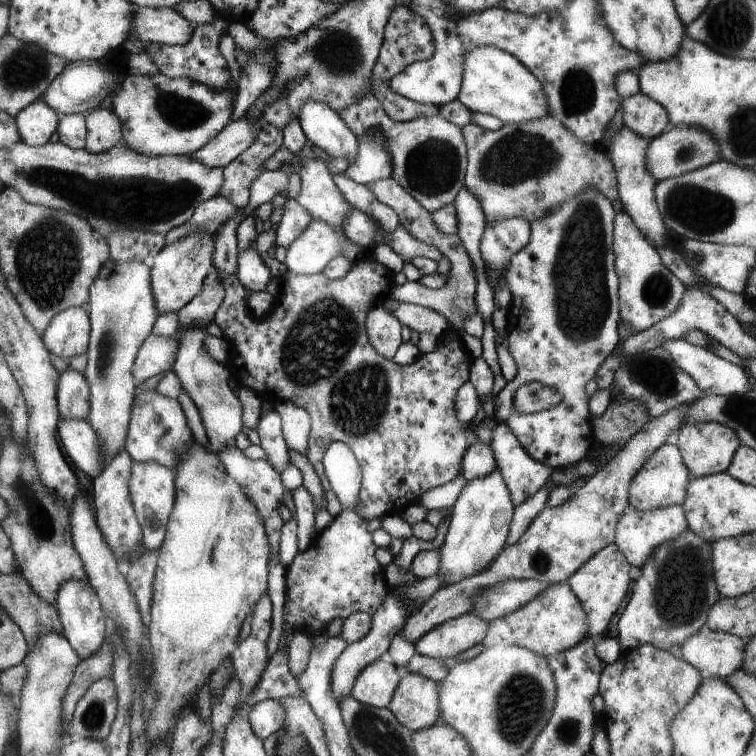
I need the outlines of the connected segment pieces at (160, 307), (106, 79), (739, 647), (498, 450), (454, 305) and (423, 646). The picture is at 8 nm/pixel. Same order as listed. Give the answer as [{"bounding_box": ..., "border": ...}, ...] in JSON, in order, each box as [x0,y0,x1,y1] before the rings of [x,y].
[{"bounding_box":[149,234,215,316],"border":[[[189,234],[173,244],[165,244],[161,252],[157,252],[149,260],[151,268],[151,296],[155,298],[155,308],[159,316],[177,312],[183,308],[195,294],[201,290],[203,278],[209,274],[209,268],[213,266],[211,252],[215,252],[215,246],[211,244],[211,234]]]},{"bounding_box":[39,62,113,114],"border":[[[69,62],[51,84],[47,84],[47,92],[39,96],[39,100],[55,110],[57,114],[83,114],[85,110],[91,110],[97,102],[101,102],[111,92],[113,76],[105,66],[97,66],[97,62]]]},{"bounding_box":[675,630,747,680],"border":[[[709,630],[707,636],[701,632],[687,636],[675,652],[699,672],[709,672],[713,678],[723,680],[743,664],[745,644],[747,640],[743,638]]]},{"bounding_box":[489,418,553,506],"border":[[[493,418],[491,422],[495,422],[495,428],[491,430],[491,442],[489,442],[491,450],[493,450],[493,458],[495,458],[495,464],[501,470],[503,480],[505,480],[505,484],[509,488],[511,502],[515,506],[519,506],[519,504],[523,504],[529,496],[533,496],[535,492],[539,492],[549,482],[549,478],[553,474],[553,468],[547,468],[547,464],[537,462],[533,456],[529,456],[529,452],[521,446],[521,442],[509,430],[507,424],[501,424],[497,418]]]},{"bounding_box":[363,176,475,330],"border":[[[391,176],[391,178],[385,178],[385,180],[371,180],[371,182],[365,182],[363,184],[373,196],[377,202],[389,206],[391,210],[395,210],[395,214],[399,216],[399,224],[403,224],[403,228],[415,236],[417,240],[425,242],[427,246],[433,246],[441,256],[445,256],[449,262],[451,262],[451,282],[447,288],[441,288],[441,290],[429,290],[427,286],[419,284],[419,282],[405,282],[403,286],[393,286],[391,290],[391,298],[397,300],[397,302],[405,302],[405,304],[413,304],[413,306],[423,306],[423,308],[429,308],[429,310],[435,310],[439,314],[443,314],[449,322],[451,322],[451,328],[453,330],[461,330],[463,326],[463,320],[475,312],[475,304],[473,304],[473,292],[475,292],[475,276],[473,276],[473,266],[471,266],[471,258],[461,242],[461,238],[455,234],[455,236],[447,236],[443,232],[437,230],[433,218],[431,218],[431,212],[427,212],[407,190],[403,190],[397,180]]]},{"bounding_box":[415,612,489,660],"border":[[[473,612],[461,614],[425,632],[415,642],[415,654],[439,660],[453,658],[455,654],[461,654],[475,644],[481,644],[485,640],[487,626],[489,624],[485,620],[479,620]]]}]

